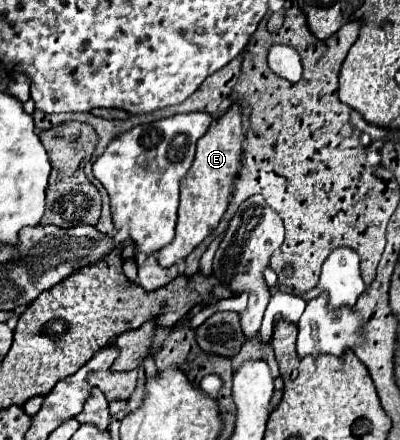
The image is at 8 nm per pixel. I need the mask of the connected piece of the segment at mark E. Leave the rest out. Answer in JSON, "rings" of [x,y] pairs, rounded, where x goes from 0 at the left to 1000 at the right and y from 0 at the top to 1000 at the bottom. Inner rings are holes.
{"rings":[[[570,248],[560,266],[550,266],[535,289],[520,293],[520,302],[495,320],[490,357],[475,380],[475,389],[460,398],[450,416],[450,470],[445,470],[445,511],[440,511],[440,539],[425,557],[405,561],[390,584],[405,607],[425,607],[440,593],[460,589],[475,570],[485,570],[550,507],[560,480],[570,475],[575,443],[580,443],[580,411],[595,389],[595,370],[605,366],[605,252],[600,248]]]}

